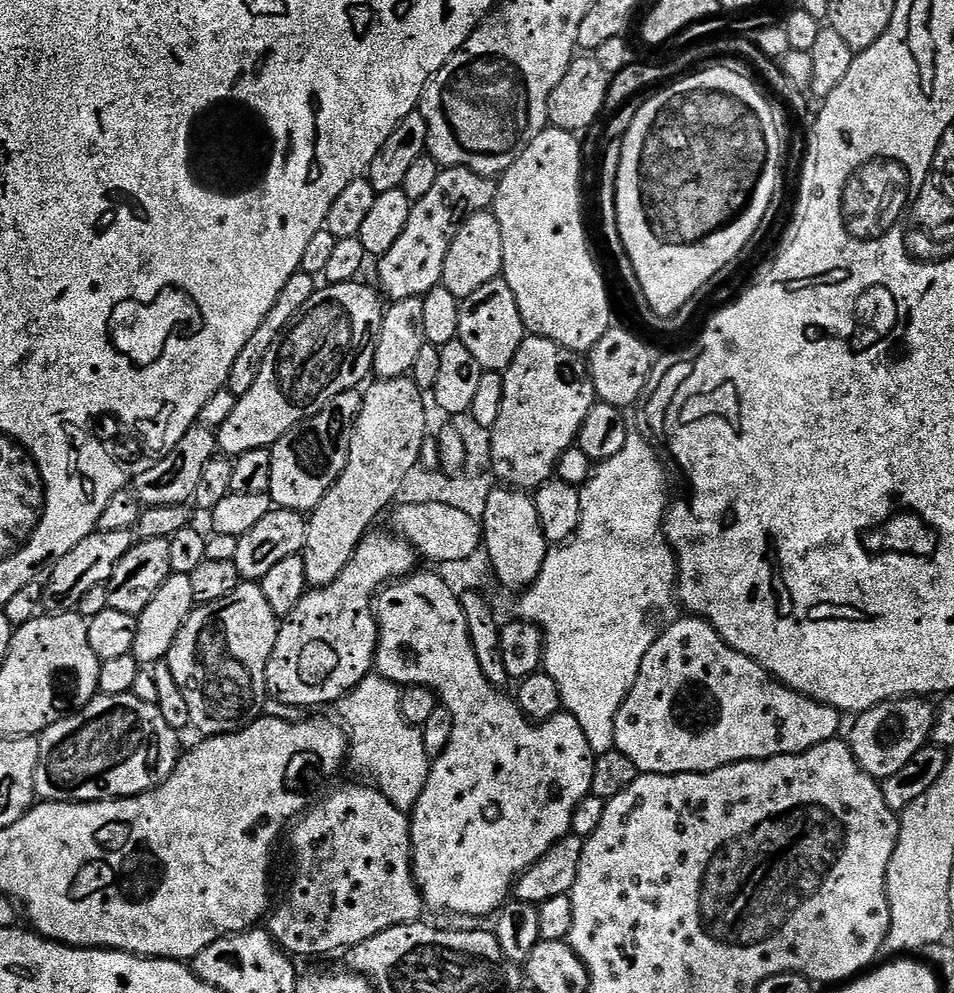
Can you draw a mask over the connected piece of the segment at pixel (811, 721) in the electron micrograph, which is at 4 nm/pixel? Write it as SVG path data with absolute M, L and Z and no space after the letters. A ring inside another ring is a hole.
M691 614L685 615L685 620L676 620L668 629L661 631L656 641L650 646L646 658L642 658L642 666L638 670L638 678L622 706L618 710L618 718L614 722L615 751L626 754L630 762L634 762L637 773L647 774L657 772L663 776L677 776L680 772L713 772L727 764L737 764L743 760L769 760L775 756L793 756L799 752L810 750L827 740L837 739L840 733L841 713L835 708L819 704L809 696L803 696L792 688L774 680L770 673L758 662L754 662L746 654L736 652L727 644L707 620Z

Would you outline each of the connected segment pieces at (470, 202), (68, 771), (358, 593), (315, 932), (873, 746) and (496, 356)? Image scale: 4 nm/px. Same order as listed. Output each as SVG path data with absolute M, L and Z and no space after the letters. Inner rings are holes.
M441 167L440 173L438 174L438 178L434 181L434 187L430 189L427 194L423 196L423 198L418 198L412 206L410 210L410 218L406 218L406 230L402 230L402 234L398 237L398 242L394 242L394 246L390 246L390 250L386 250L386 254L384 256L379 257L378 264L380 264L380 284L378 283L378 288L381 293L389 301L395 302L397 300L405 300L406 298L422 298L426 295L430 290L434 290L435 288L441 287L442 284L442 266L446 262L446 254L450 250L450 246L454 242L454 238L458 234L458 230L460 227L466 223L467 220L470 219L474 214L478 214L479 212L489 211L495 205L496 202L496 185L497 181L493 179L491 176L483 176L482 174L478 174L474 170L466 170L465 168L446 168Z
M97 695L95 700L91 700L85 708L78 712L73 712L71 716L66 716L59 720L54 726L50 726L46 731L40 733L40 753L38 754L38 766L36 767L36 796L44 802L79 802L89 804L95 800L123 800L125 796L141 796L143 792L149 792L152 788L164 783L166 778L176 769L176 761L182 755L180 748L181 737L170 726L166 726L166 718L162 718L156 705L150 702L142 702L137 696L106 696Z
M369 531L360 541L350 562L342 570L342 574L334 578L334 582L330 582L324 588L305 591L292 613L281 623L278 642L266 666L271 699L276 699L288 708L316 708L319 704L332 706L373 671L378 639L374 597L389 582L412 575L417 567L416 560L418 561L417 553L404 539L387 531L376 531Z
M348 784L345 788L334 789L321 804L313 803L291 825L287 840L292 851L292 885L288 888L288 897L281 902L277 912L275 909L271 913L269 924L266 924L272 939L285 953L293 957L343 953L372 940L374 934L388 932L399 924L417 923L423 917L420 915L426 912L424 897L412 877L412 822L409 813L398 810L398 806L383 796L379 788Z
M901 696L898 700L887 700L870 710L859 713L852 724L852 753L866 774L882 782L890 774L898 774L918 750L929 743L932 724L936 721L936 708L927 699L919 696Z
M503 278L486 282L486 286L474 290L474 294L460 301L458 339L462 346L466 346L466 350L470 350L470 354L474 354L474 362L478 362L483 371L502 374L514 362L518 346L522 346L526 339L526 329L518 302L514 302L514 290L510 290Z

